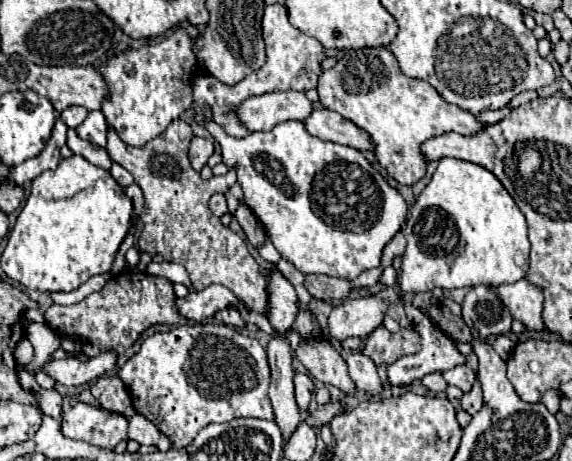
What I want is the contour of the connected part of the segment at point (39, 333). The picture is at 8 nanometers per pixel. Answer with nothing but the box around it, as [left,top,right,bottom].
[18,323,60,375]

